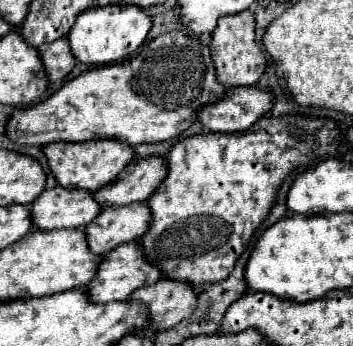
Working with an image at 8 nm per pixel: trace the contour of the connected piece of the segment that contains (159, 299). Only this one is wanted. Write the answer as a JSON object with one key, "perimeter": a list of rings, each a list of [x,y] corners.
{"perimeter":[[[161,278],[155,284],[135,290],[131,300],[139,300],[147,306],[153,330],[167,330],[195,312],[197,296],[199,292],[195,286],[189,286],[187,282]]]}

